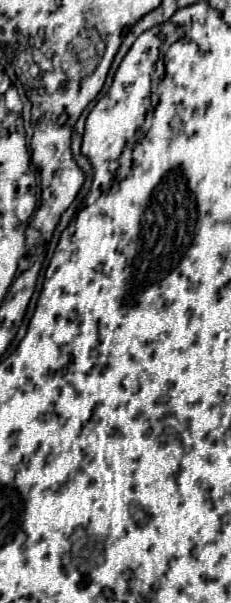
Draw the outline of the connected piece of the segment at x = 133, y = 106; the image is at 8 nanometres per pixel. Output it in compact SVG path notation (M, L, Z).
M151 28L143 32L127 56L123 58L119 70L115 72L113 84L107 90L107 94L101 96L97 106L87 118L85 124L85 134L83 134L83 154L91 160L95 168L95 178L93 182L99 182L99 186L109 186L115 178L115 170L119 168L119 156L127 146L127 140L139 130L139 126L145 120L145 114L149 110L149 100L151 100L151 72L155 68L155 62L159 58L159 30L161 28Z

